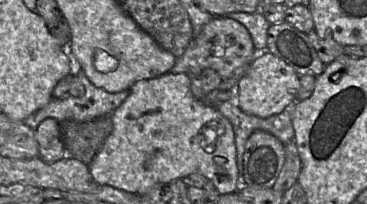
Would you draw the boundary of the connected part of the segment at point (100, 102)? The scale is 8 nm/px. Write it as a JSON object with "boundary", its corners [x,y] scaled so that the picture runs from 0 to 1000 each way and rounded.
{"boundary":[[[223,343],[213,368],[207,373],[229,426],[226,471],[180,466],[172,480],[142,480],[125,520],[74,574],[63,593],[68,613],[95,637],[125,578],[144,578],[158,598],[256,588],[286,564],[302,564],[351,466],[351,436],[300,456],[262,426]]]}

